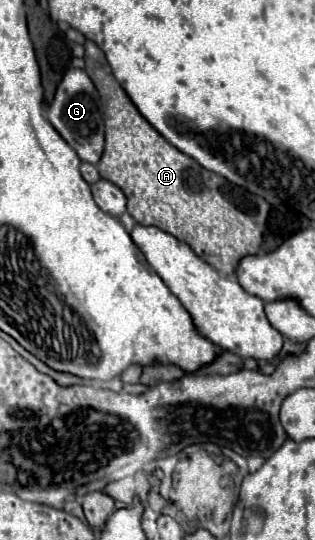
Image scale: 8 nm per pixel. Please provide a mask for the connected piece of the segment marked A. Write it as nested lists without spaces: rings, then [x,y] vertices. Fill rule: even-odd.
[[[94,47],[86,53],[86,71],[100,91],[106,117],[106,147],[98,163],[102,179],[118,185],[128,197],[128,213],[140,225],[156,225],[162,231],[190,245],[190,249],[218,269],[222,275],[234,275],[238,261],[244,255],[256,255],[262,245],[264,225],[270,205],[226,181],[220,175],[206,171],[186,153],[170,145],[134,107],[126,91],[114,79],[102,53]]]

